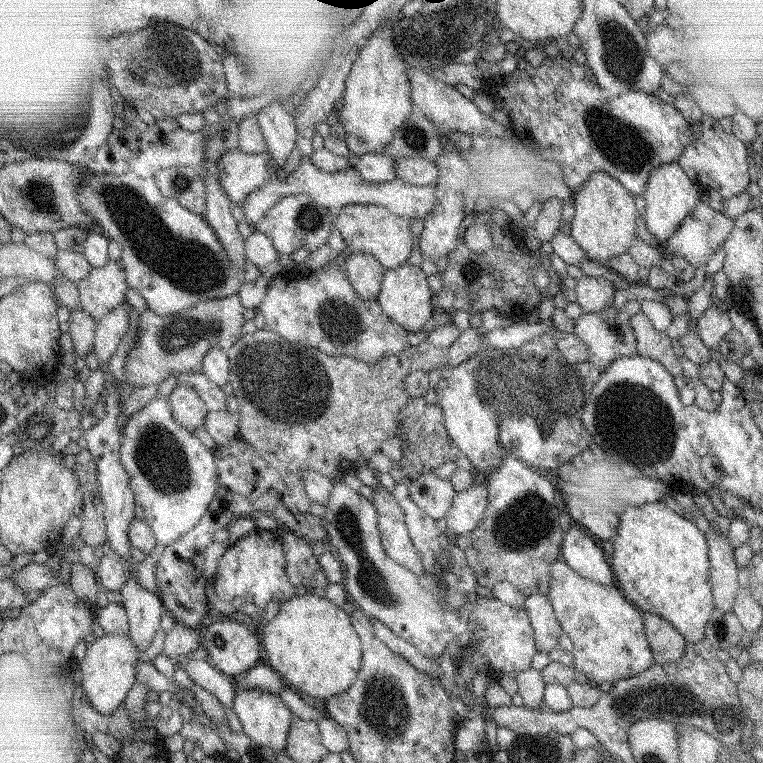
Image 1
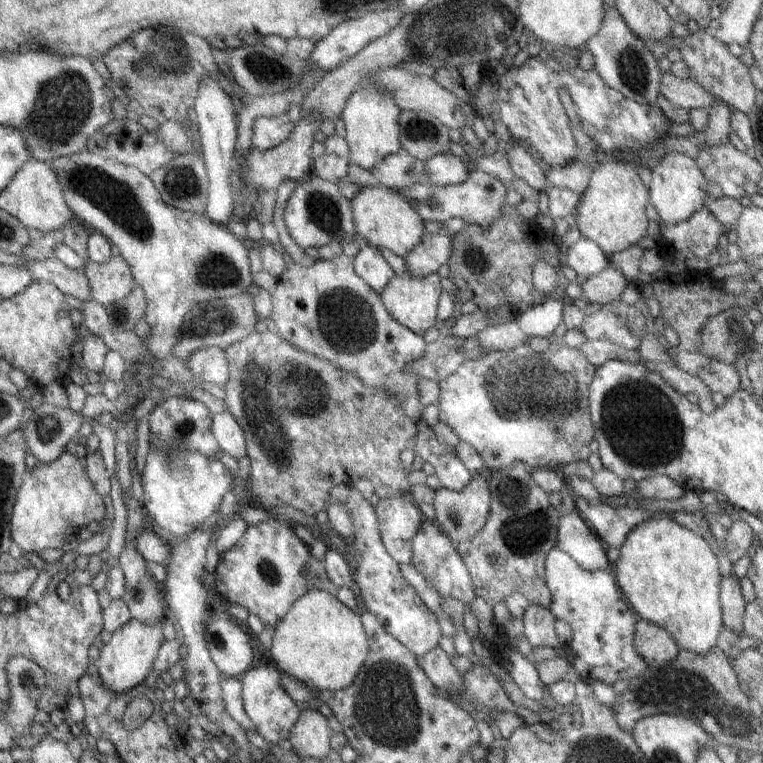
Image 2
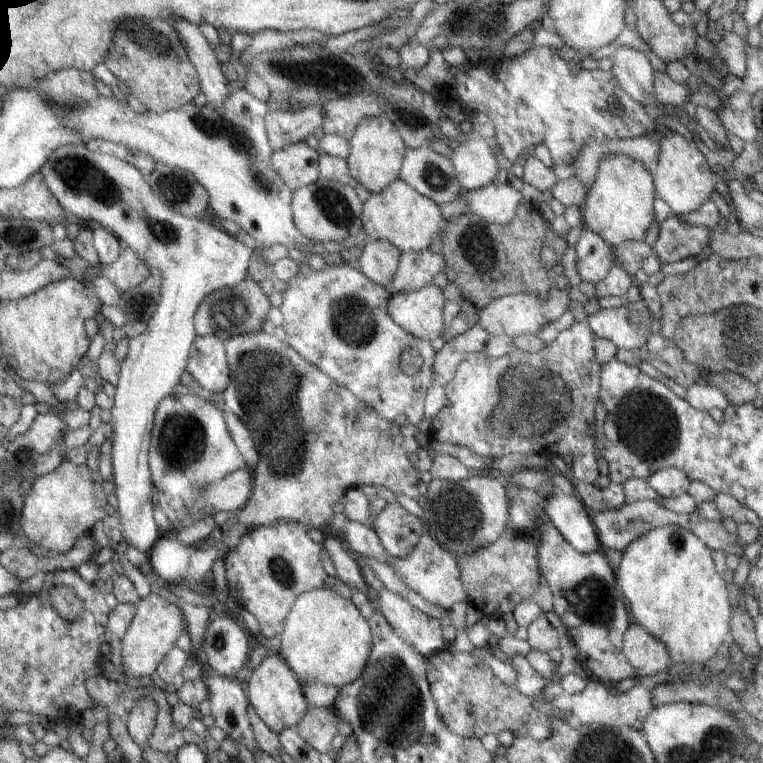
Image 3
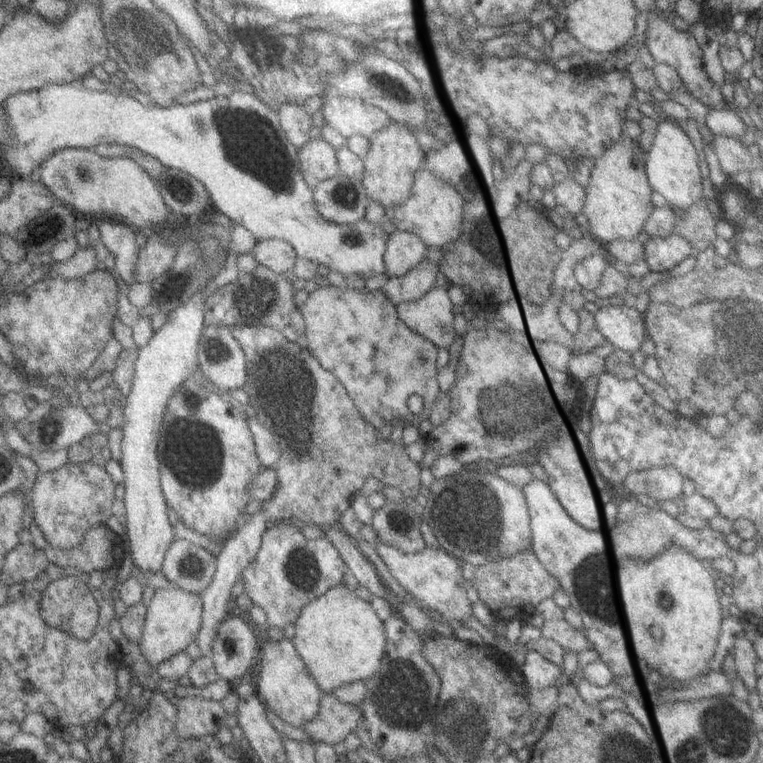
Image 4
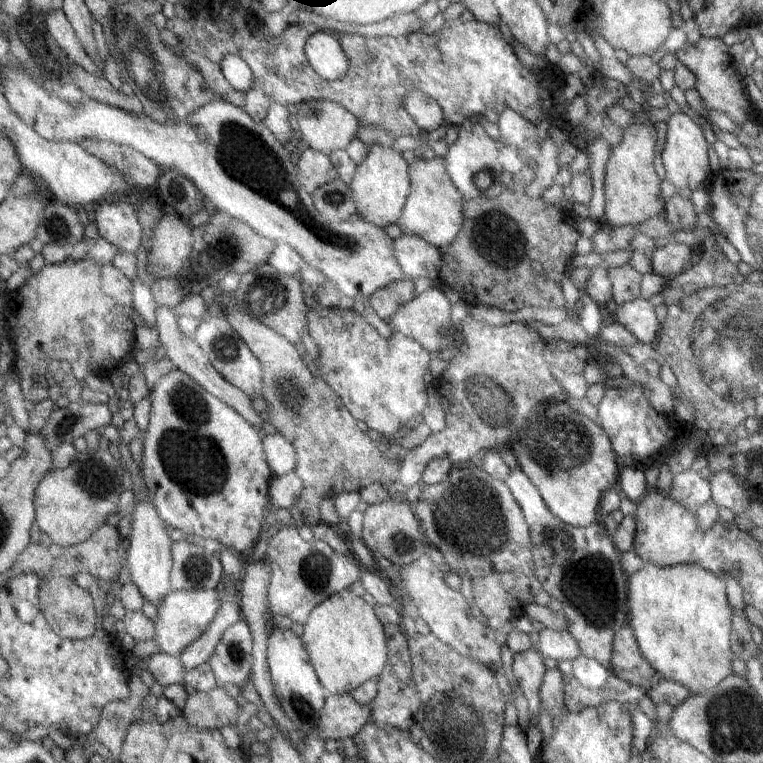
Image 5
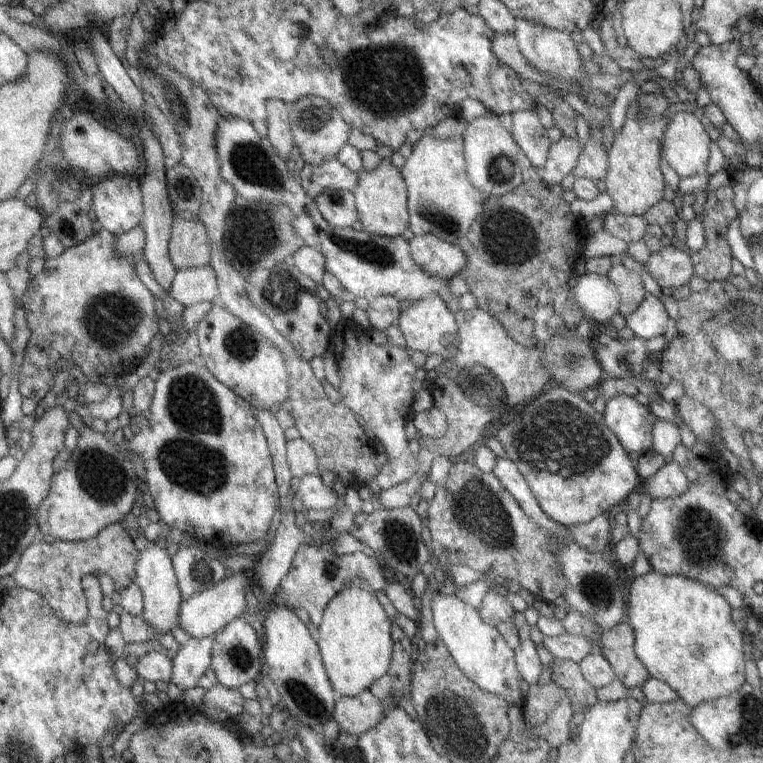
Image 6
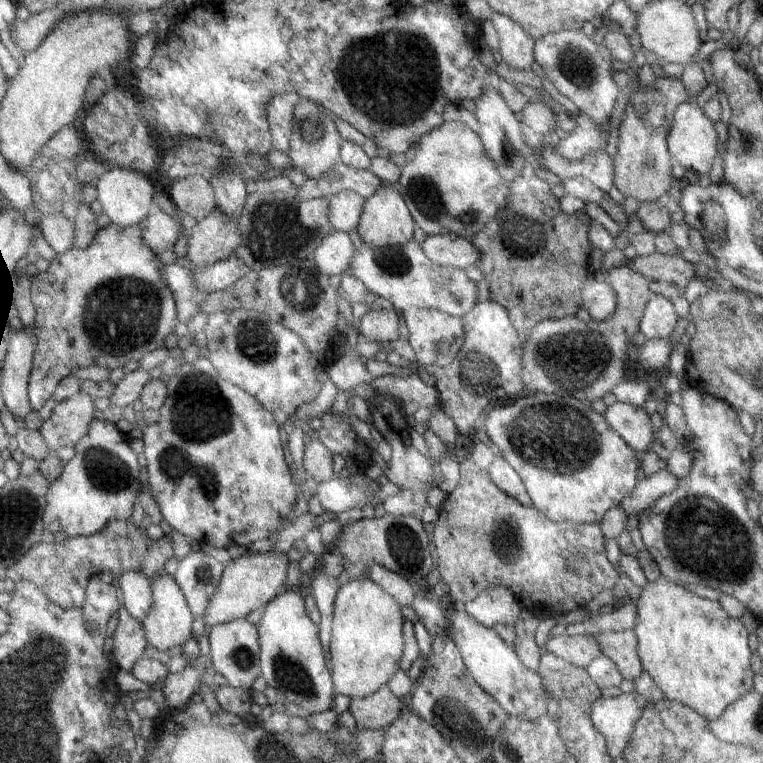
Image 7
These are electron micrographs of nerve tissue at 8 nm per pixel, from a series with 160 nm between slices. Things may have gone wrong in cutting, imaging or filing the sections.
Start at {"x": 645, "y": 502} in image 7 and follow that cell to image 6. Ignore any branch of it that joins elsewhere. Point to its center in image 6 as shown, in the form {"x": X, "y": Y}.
{"x": 669, "y": 482}

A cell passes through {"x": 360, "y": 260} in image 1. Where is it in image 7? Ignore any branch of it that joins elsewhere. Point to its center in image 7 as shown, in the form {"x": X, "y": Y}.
{"x": 450, "y": 251}

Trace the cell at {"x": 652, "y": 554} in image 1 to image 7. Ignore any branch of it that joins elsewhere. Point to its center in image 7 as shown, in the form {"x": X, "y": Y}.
{"x": 699, "y": 657}

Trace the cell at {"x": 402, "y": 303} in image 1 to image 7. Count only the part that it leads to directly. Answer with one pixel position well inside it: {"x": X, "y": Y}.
{"x": 436, "y": 338}

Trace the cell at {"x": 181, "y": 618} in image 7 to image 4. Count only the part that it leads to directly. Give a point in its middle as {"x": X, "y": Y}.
{"x": 164, "y": 366}

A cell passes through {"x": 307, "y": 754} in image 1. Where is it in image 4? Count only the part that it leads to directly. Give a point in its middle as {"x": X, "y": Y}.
{"x": 336, "y": 721}

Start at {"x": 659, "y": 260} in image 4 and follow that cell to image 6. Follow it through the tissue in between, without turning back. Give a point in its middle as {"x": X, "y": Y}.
{"x": 671, "y": 269}

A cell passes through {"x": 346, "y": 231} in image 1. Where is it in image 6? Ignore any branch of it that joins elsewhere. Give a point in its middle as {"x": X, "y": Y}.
{"x": 442, "y": 202}

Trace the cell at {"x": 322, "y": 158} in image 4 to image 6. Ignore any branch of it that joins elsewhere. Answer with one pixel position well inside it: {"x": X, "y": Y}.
{"x": 316, "y": 179}

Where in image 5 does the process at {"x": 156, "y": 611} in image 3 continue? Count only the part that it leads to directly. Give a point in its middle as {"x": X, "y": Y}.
{"x": 182, "y": 617}

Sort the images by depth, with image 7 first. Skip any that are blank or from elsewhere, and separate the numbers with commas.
7, 6, 5, 4, 3, 2, 1

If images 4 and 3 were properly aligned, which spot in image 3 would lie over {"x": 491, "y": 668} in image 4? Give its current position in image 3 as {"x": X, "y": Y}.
{"x": 478, "y": 672}

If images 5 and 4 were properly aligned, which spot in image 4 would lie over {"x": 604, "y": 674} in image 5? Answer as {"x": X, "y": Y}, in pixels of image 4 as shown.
{"x": 618, "y": 670}

